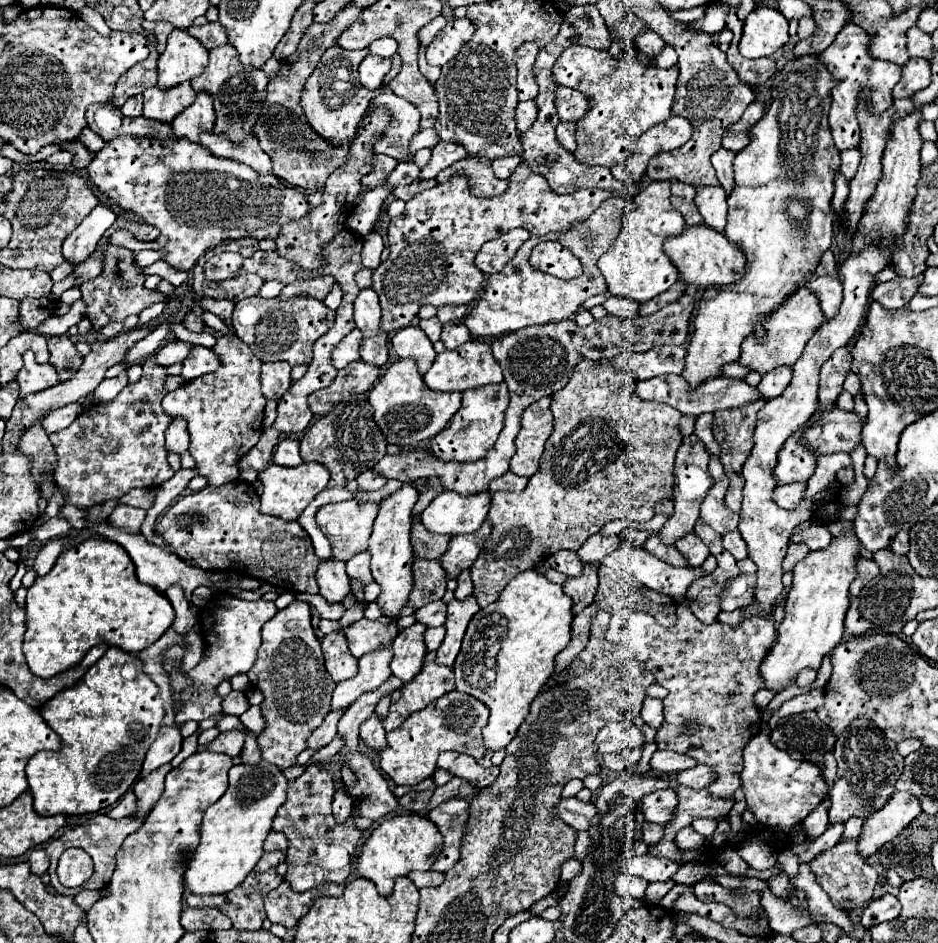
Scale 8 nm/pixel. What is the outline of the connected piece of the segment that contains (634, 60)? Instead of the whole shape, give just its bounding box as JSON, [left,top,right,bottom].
[552,45,678,169]

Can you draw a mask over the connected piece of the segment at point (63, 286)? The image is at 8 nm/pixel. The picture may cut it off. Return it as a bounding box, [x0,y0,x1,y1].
[52,251,104,297]

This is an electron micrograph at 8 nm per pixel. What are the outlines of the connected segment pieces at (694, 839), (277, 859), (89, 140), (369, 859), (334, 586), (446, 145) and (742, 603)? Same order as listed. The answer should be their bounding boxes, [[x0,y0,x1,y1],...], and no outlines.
[[674,827,706,849],[254,851,284,871],[78,127,104,151],[358,813,442,897],[316,561,350,603],[420,141,466,179],[722,575,756,611]]

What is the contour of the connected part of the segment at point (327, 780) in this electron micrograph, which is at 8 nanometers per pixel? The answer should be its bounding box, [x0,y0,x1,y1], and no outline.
[274,765,360,891]

